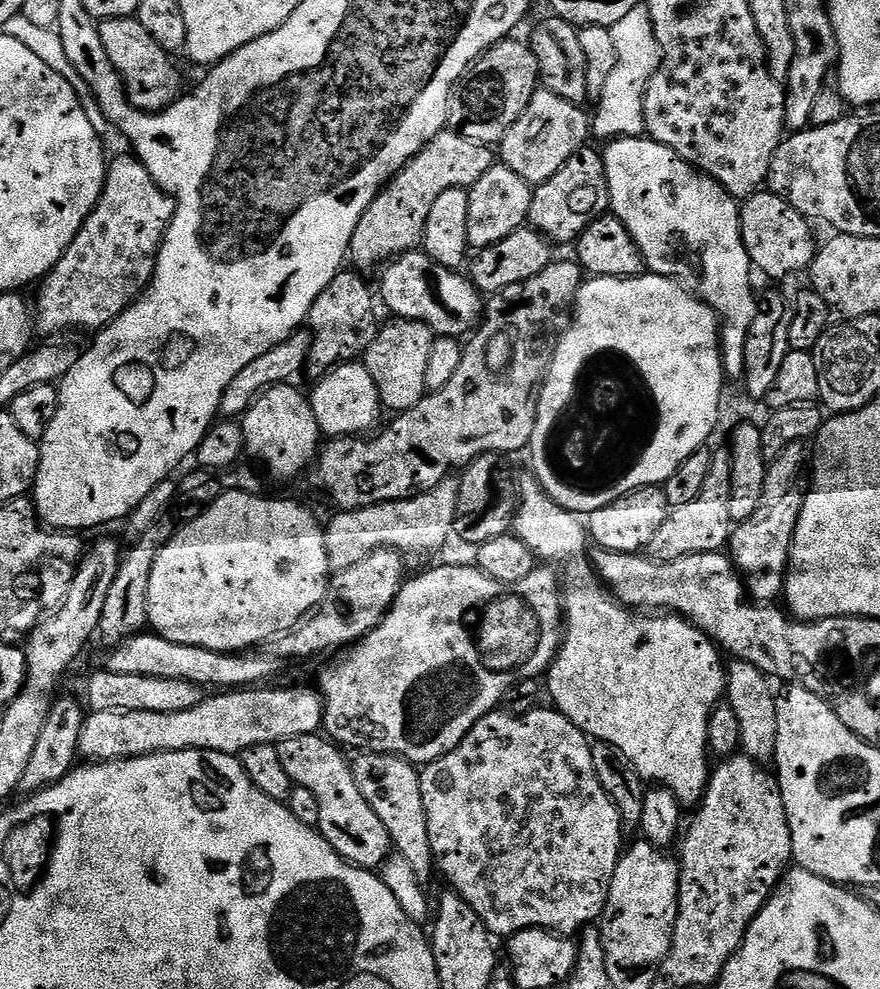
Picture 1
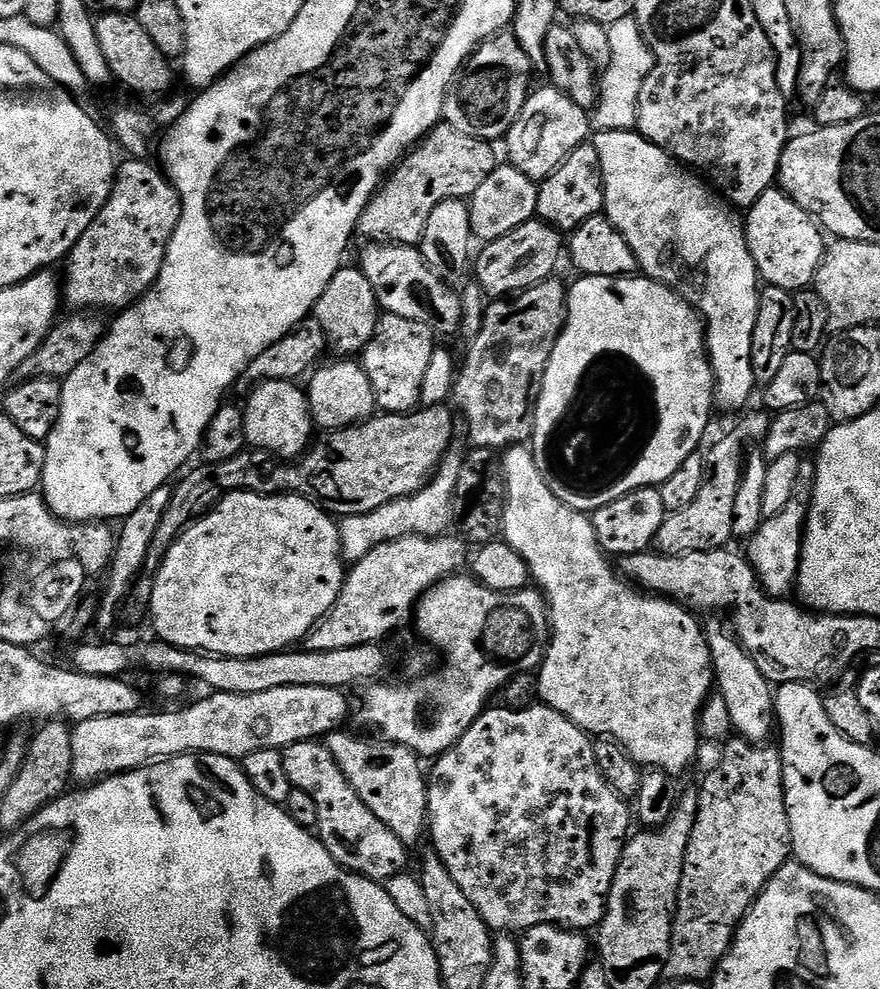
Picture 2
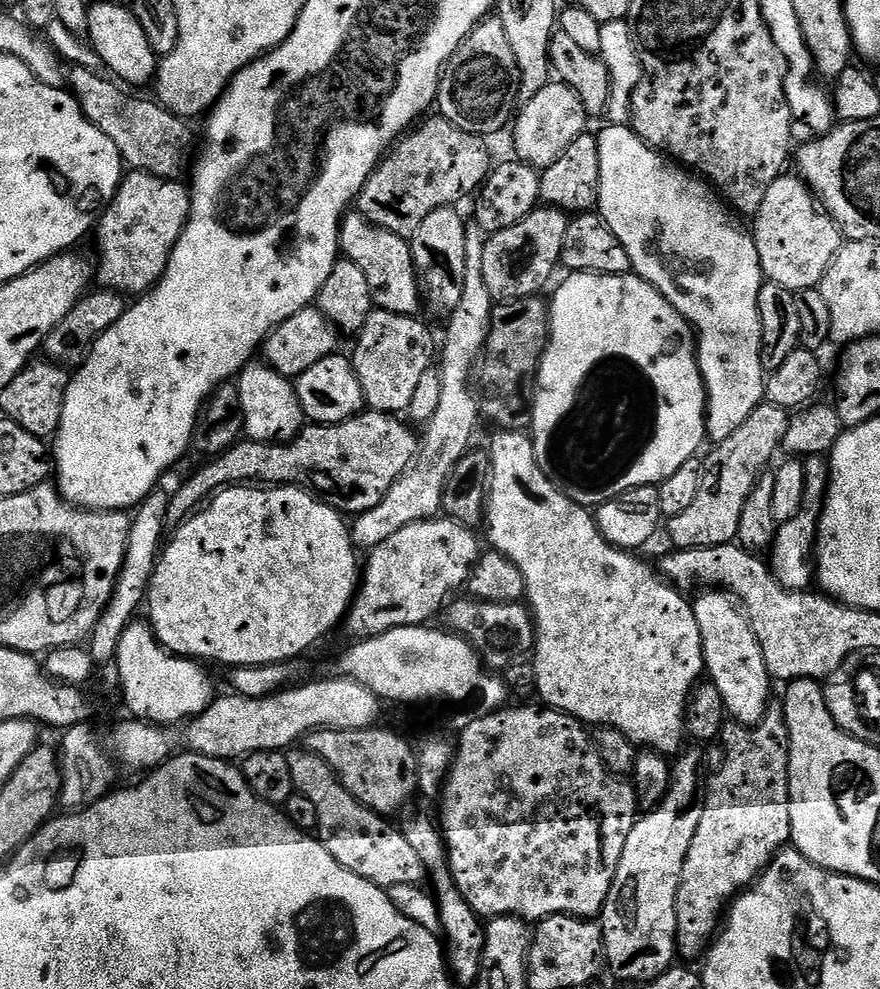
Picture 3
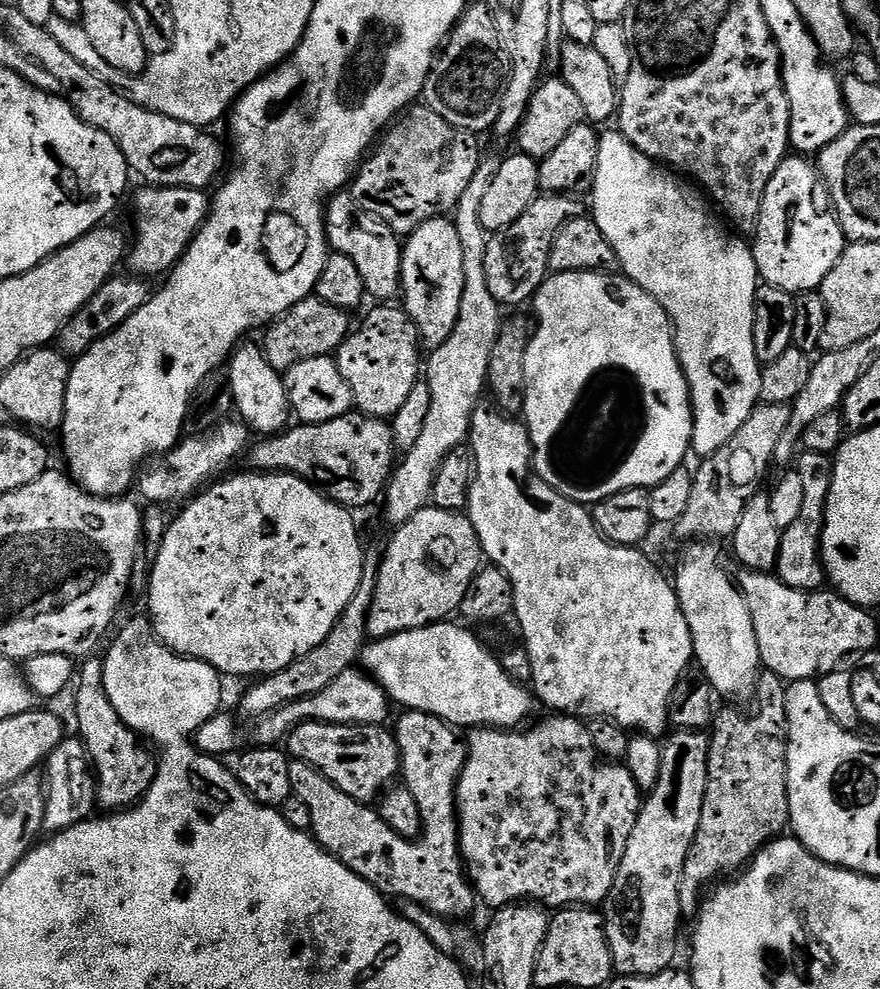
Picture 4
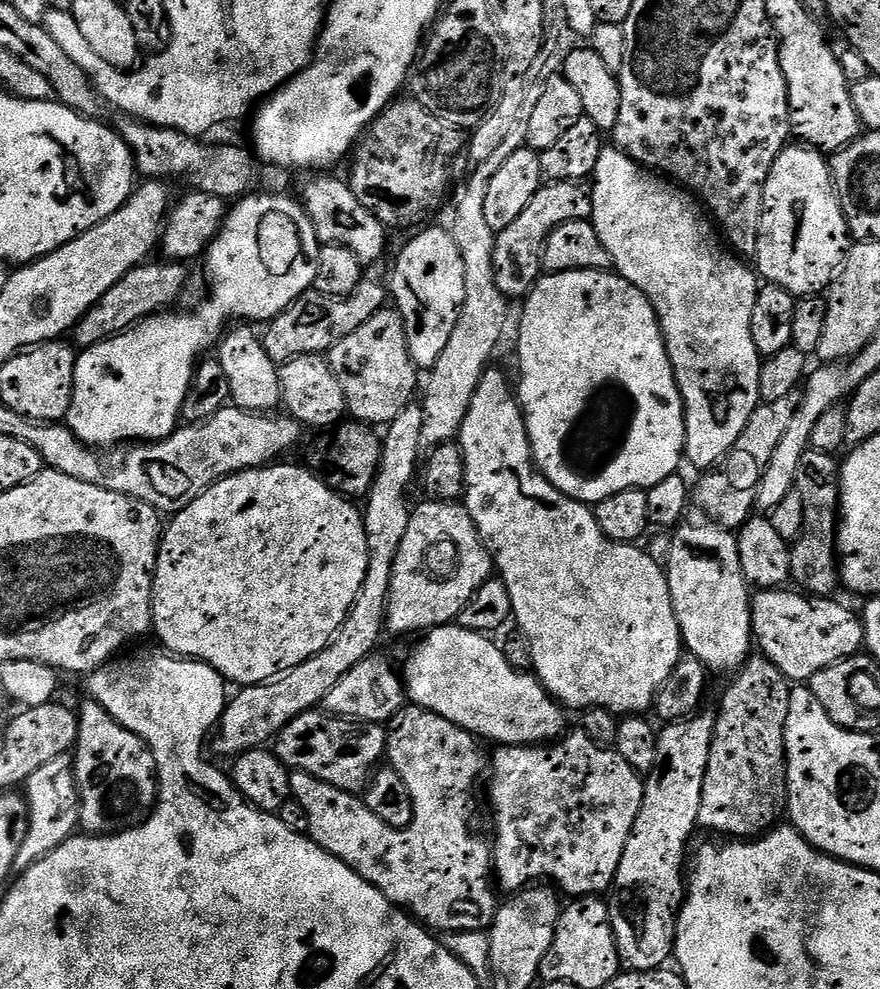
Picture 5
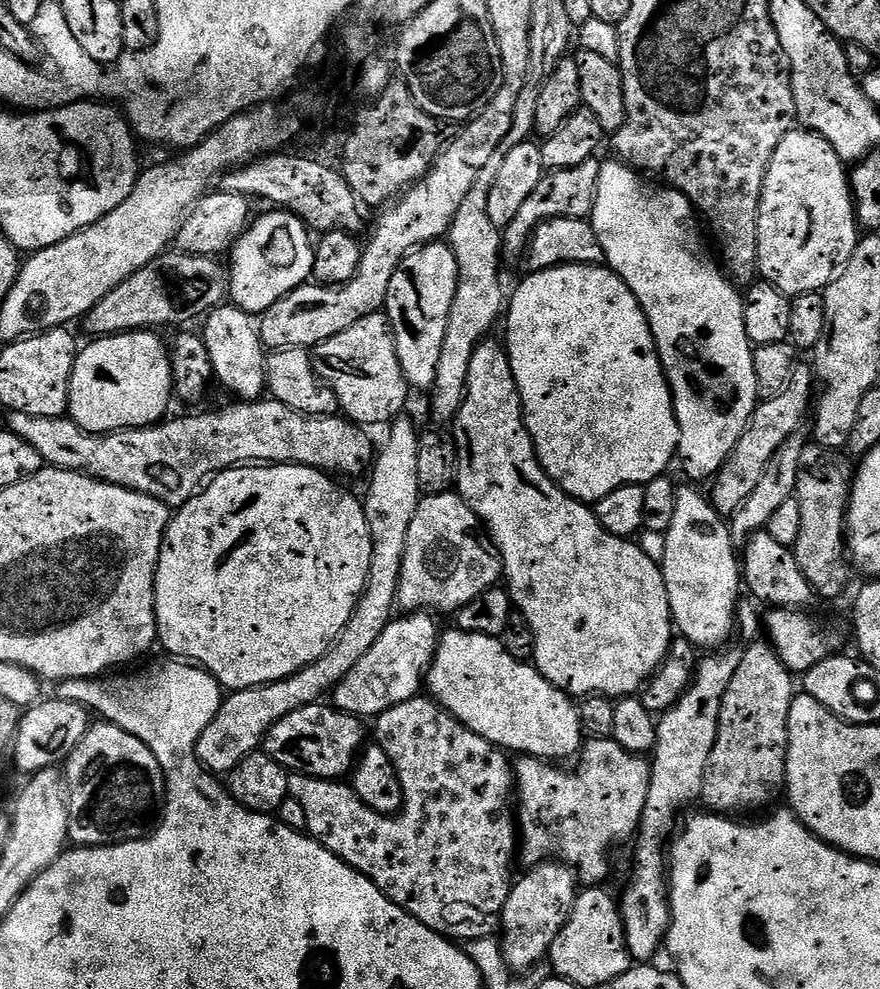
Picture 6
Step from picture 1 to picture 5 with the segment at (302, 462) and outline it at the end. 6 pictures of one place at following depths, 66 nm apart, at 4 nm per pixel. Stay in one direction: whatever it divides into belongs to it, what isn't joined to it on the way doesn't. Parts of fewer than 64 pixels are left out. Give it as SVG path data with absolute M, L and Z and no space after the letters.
M229 327L220 338L218 359L222 366L222 374L226 374L226 382L232 391L231 403L237 408L245 408L248 412L268 414L279 409L282 404L280 369L276 361L270 358L270 354L266 354L263 339L252 328L255 327Z

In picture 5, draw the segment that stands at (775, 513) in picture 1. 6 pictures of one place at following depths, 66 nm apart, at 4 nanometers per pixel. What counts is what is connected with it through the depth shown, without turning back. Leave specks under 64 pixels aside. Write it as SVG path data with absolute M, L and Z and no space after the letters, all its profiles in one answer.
M810 450L798 462L794 491L802 494L804 521L800 535L791 545L790 570L797 589L813 596L832 598L841 587L840 566L836 554L836 529L840 515L840 470L837 457L830 452Z

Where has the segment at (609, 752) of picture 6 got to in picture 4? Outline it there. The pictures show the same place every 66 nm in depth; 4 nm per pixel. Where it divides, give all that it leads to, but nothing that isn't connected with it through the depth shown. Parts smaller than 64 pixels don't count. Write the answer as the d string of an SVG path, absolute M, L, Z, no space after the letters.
M548 714L545 720L537 722L533 728L525 727L523 730L509 730L506 728L474 728L467 733L466 747L468 749L468 757L464 763L464 769L460 771L460 776L456 779L456 799L458 805L458 823L460 825L460 854L466 865L466 875L472 881L472 887L476 889L476 895L481 901L484 900L489 904L489 909L499 910L507 908L510 904L518 904L521 902L535 902L548 910L559 910L562 908L571 908L573 906L600 906L607 900L610 890L614 886L614 878L618 874L618 866L622 862L622 854L626 854L626 842L630 842L630 830L634 830L634 822L638 818L642 807L642 793L640 788L634 782L634 778L630 774L630 770L623 763L609 762L601 757L600 751L594 746L594 742L590 742L590 734L588 733L588 725L583 719L569 716L567 714Z

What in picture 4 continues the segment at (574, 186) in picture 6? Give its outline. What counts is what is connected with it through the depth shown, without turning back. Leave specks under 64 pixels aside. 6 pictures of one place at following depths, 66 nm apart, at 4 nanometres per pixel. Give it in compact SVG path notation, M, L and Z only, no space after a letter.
M562 192L541 194L536 197L530 210L518 218L518 222L506 226L506 230L498 230L489 235L484 263L486 286L490 286L490 294L494 294L499 304L524 304L535 297L536 291L550 275L550 250L554 246L554 238L558 238L558 230L562 230L566 222L585 215L585 212L585 201L583 204L575 195Z

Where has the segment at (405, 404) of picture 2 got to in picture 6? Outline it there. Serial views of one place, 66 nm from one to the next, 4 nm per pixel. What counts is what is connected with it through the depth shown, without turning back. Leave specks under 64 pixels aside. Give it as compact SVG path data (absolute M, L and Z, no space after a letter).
M383 311L370 314L354 322L350 330L342 330L342 334L334 334L334 338L317 344L310 355L318 378L334 390L339 411L352 423L388 426L405 411L410 385L402 374L396 339Z

